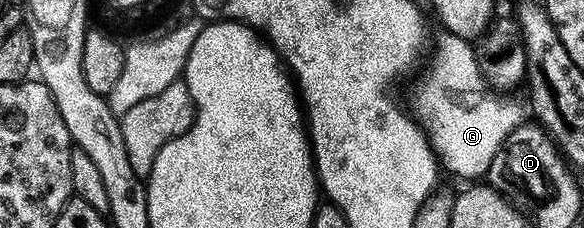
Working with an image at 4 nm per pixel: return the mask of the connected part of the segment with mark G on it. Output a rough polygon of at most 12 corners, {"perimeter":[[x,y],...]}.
{"perimeter":[[443,30],[412,114],[441,166],[478,181],[524,123],[471,40]]}

